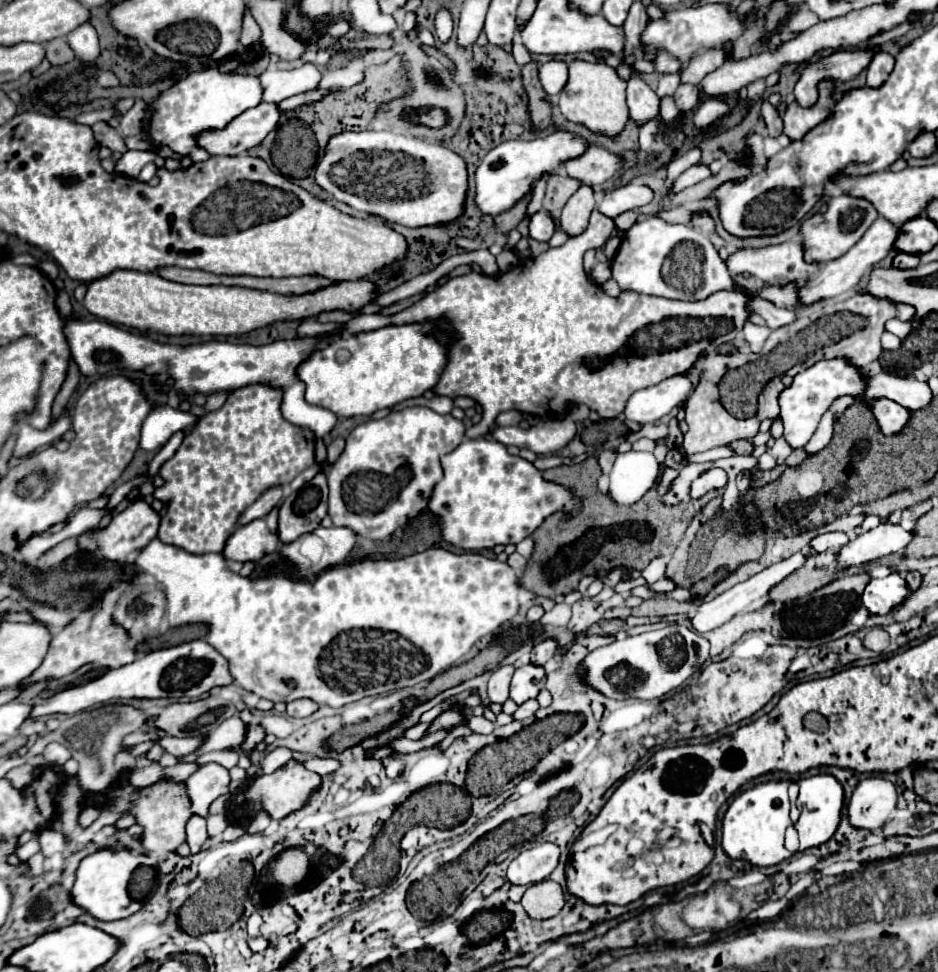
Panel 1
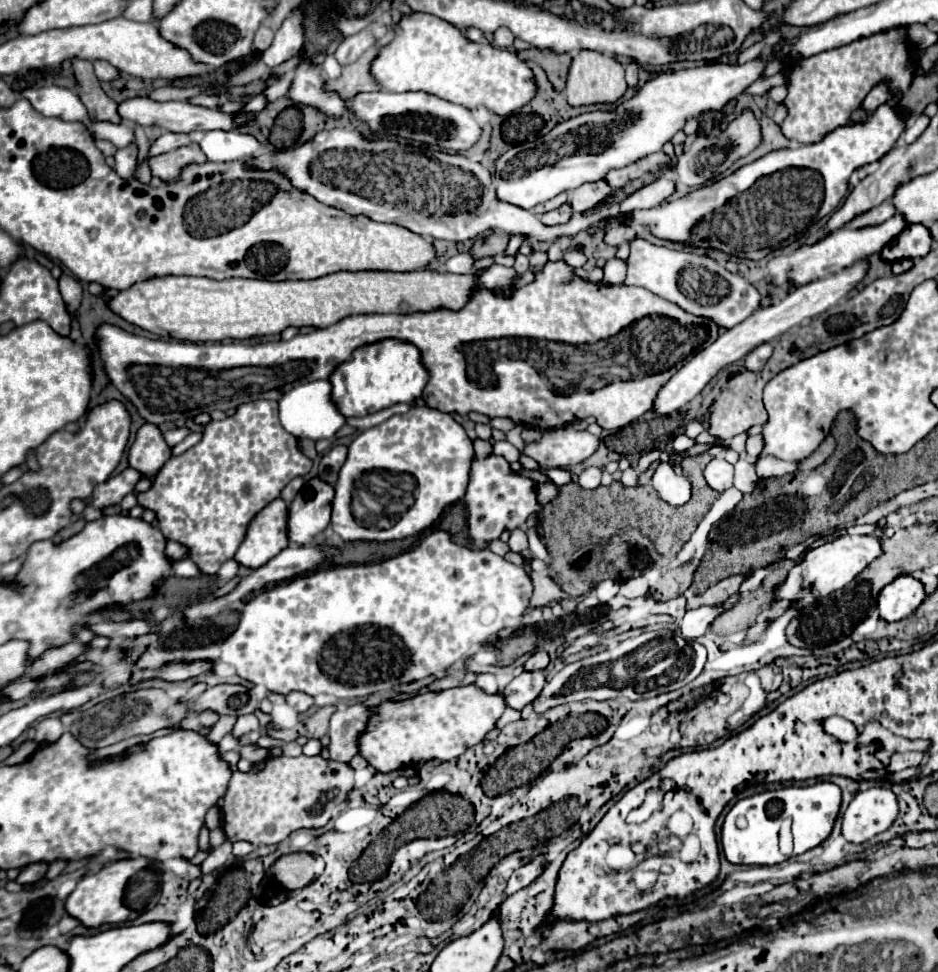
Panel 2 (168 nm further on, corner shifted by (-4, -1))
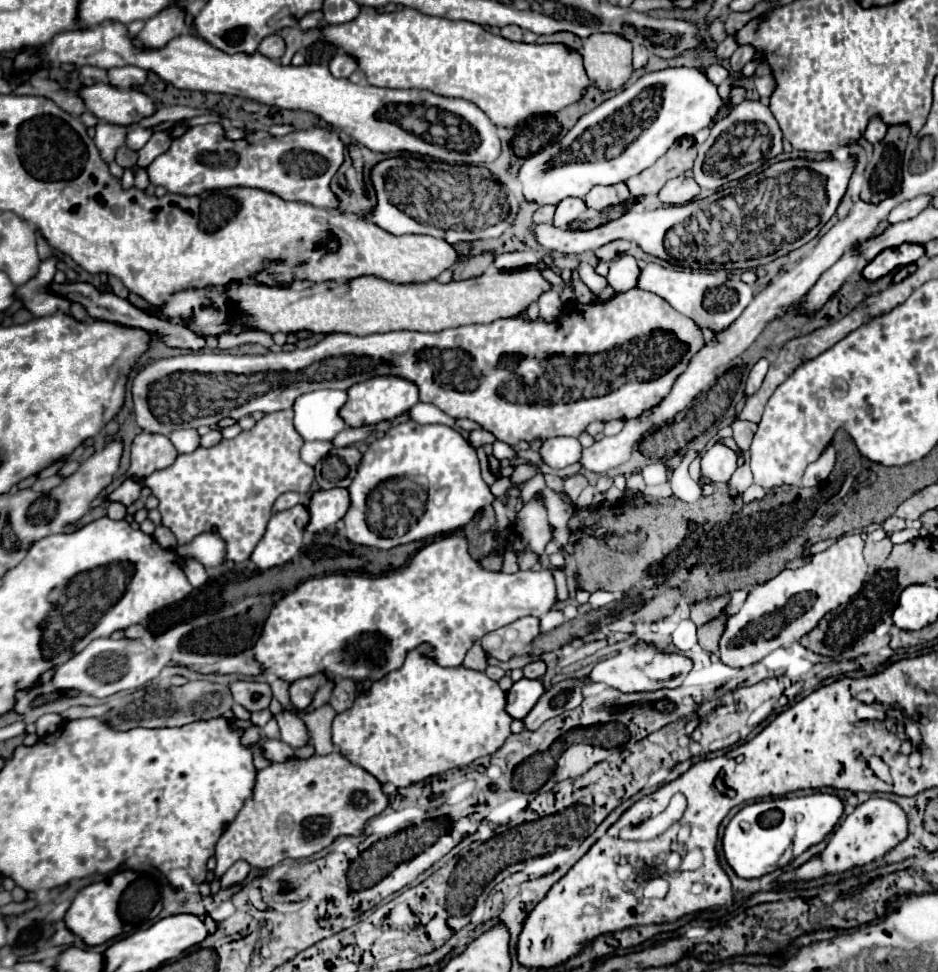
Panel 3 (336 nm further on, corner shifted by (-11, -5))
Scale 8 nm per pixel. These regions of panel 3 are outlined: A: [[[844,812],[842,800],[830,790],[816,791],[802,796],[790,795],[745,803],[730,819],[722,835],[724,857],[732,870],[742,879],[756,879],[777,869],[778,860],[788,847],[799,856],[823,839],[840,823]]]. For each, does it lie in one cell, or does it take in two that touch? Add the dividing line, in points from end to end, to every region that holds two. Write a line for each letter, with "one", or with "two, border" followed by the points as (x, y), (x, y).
A: one

